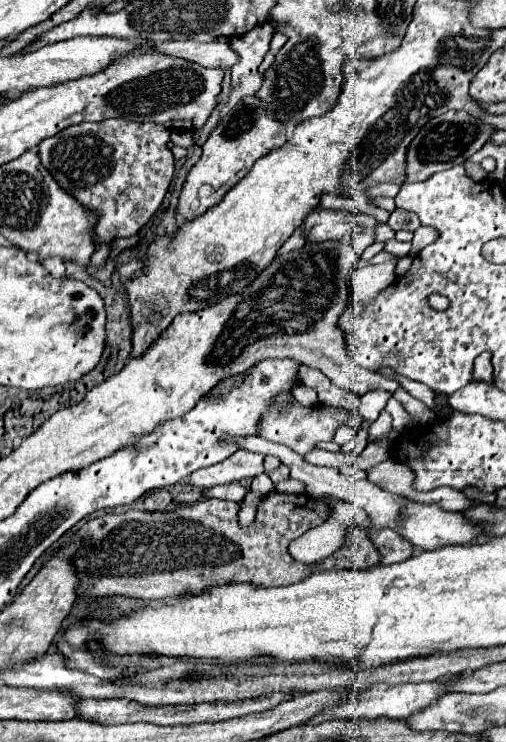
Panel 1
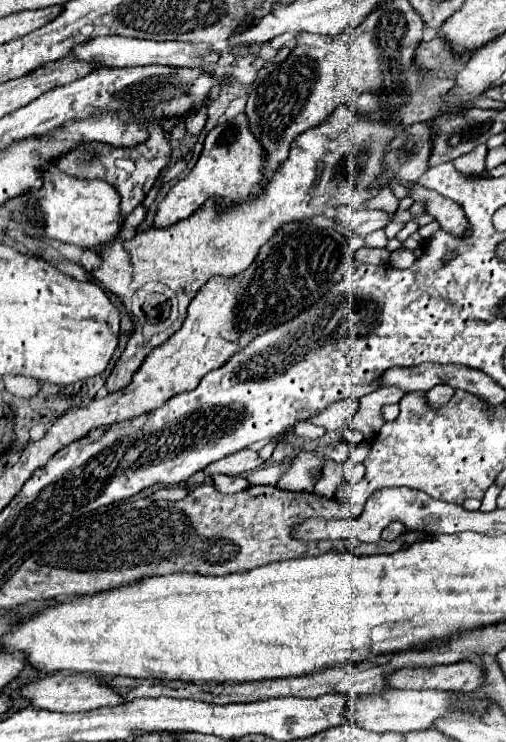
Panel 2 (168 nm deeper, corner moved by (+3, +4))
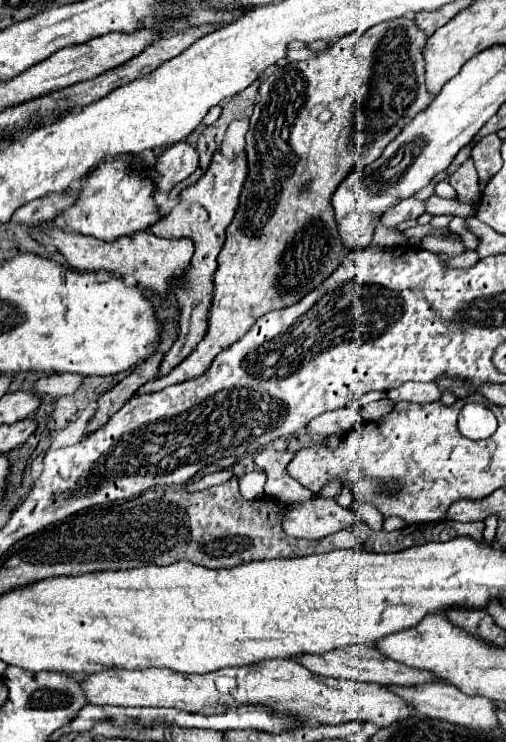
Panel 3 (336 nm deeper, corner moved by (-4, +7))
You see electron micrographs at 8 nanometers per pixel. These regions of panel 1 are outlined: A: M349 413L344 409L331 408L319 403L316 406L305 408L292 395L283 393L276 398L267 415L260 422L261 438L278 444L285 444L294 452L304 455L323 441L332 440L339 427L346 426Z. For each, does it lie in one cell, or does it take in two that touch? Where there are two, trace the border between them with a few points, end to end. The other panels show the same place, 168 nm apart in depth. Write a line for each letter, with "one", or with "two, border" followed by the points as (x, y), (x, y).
A: one

